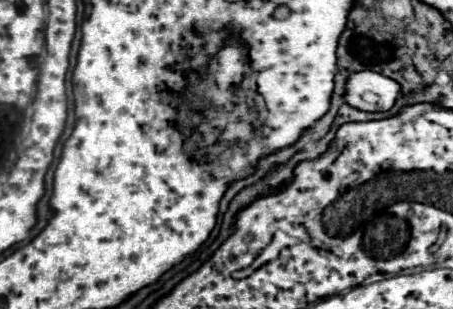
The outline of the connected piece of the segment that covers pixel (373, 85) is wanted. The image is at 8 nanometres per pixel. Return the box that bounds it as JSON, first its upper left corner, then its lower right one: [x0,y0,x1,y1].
[343,71,399,111]

